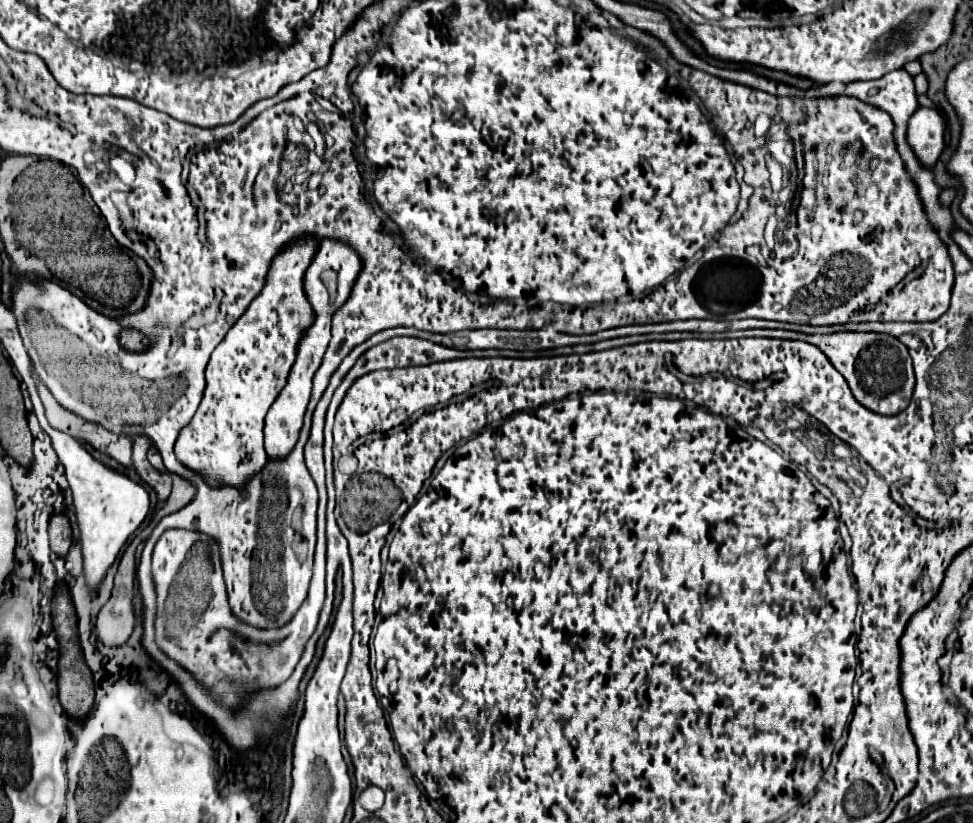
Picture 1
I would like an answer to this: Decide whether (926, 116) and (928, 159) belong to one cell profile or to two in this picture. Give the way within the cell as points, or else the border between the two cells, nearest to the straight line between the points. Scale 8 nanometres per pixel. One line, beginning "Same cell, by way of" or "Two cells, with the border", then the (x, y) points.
Same cell, by way of (921, 153)

